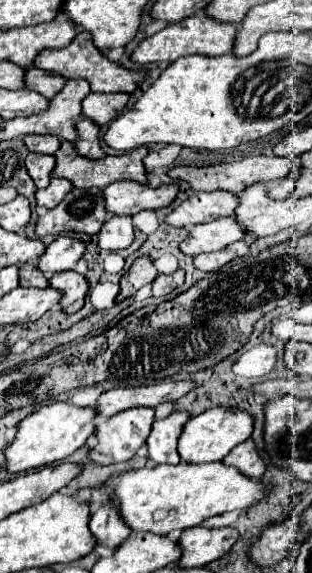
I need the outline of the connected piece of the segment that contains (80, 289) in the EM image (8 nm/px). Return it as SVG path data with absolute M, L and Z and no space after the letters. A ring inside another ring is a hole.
M65 270L51 276L51 286L63 290L65 298L61 300L61 310L67 314L77 312L85 304L85 296L89 292L89 282L75 270Z

